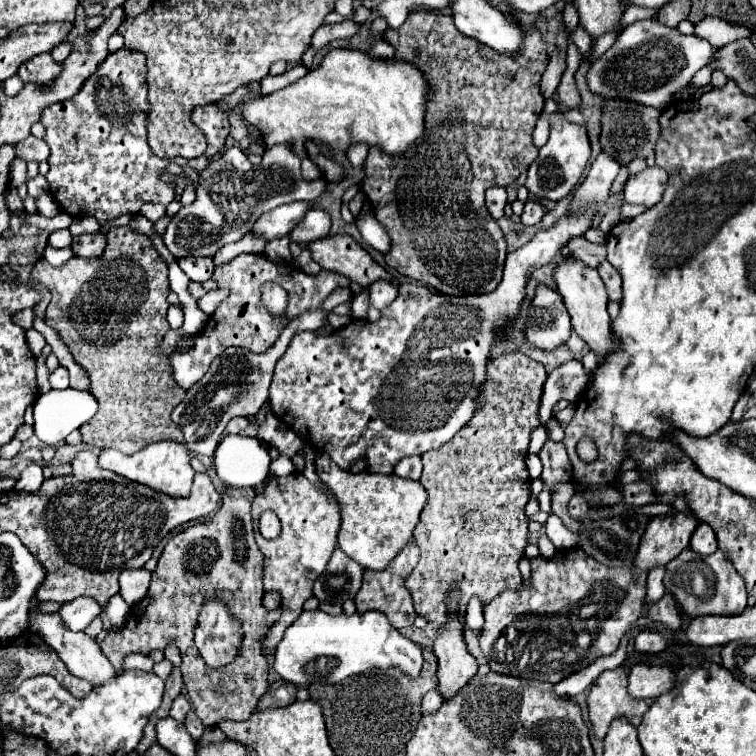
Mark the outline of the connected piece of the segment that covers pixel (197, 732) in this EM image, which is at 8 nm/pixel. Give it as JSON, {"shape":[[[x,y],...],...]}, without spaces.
{"shape":[[[190,711],[188,713],[188,717],[186,717],[186,721],[184,721],[184,725],[186,725],[186,729],[188,729],[188,733],[190,733],[190,737],[194,737],[196,741],[202,737],[202,733],[204,733],[204,723],[196,717],[196,713],[194,711]]]}

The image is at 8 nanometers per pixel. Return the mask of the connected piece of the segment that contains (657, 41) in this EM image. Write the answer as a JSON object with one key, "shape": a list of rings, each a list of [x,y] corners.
{"shape":[[[654,19],[628,25],[618,41],[588,69],[588,87],[604,99],[630,99],[664,111],[672,101],[672,93],[690,85],[696,71],[706,67],[714,55],[714,47],[696,35],[682,35]]]}

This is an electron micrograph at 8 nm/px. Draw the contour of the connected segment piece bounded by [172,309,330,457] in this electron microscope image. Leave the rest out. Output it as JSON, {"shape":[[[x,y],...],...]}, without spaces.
{"shape":[[[310,309],[302,313],[300,317],[292,319],[278,341],[266,351],[266,353],[252,353],[248,349],[240,347],[228,347],[218,359],[212,361],[210,369],[204,373],[204,377],[194,383],[180,405],[172,411],[172,421],[184,431],[184,445],[192,455],[206,455],[212,457],[216,445],[220,443],[220,435],[226,429],[228,421],[236,415],[256,415],[260,407],[268,401],[268,387],[274,375],[276,361],[284,355],[290,339],[298,331],[316,331],[328,323],[328,311],[324,309]]]}

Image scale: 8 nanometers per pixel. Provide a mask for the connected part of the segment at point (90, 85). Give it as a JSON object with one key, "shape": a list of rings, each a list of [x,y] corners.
{"shape":[[[120,49],[116,53],[110,53],[104,59],[102,67],[98,67],[98,71],[94,75],[90,75],[90,79],[86,79],[86,83],[82,85],[82,91],[78,91],[78,95],[74,95],[74,99],[68,99],[68,101],[62,101],[62,103],[54,103],[54,105],[50,105],[50,107],[46,107],[42,111],[40,123],[46,127],[44,141],[50,147],[50,157],[48,157],[50,171],[46,173],[46,179],[48,179],[48,185],[50,185],[50,193],[54,195],[54,199],[60,199],[60,205],[80,205],[82,215],[94,217],[100,223],[110,223],[112,219],[116,219],[120,215],[136,215],[144,203],[168,205],[174,199],[174,189],[170,185],[162,183],[162,173],[166,171],[168,161],[166,159],[158,159],[158,155],[152,153],[152,149],[148,147],[148,141],[146,141],[146,127],[144,127],[146,125],[146,91],[148,91],[148,87],[146,87],[146,57],[142,53],[138,53],[138,51]]]}

